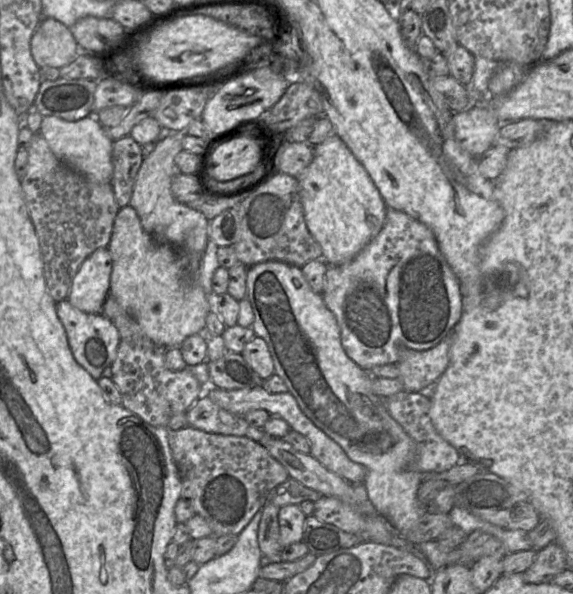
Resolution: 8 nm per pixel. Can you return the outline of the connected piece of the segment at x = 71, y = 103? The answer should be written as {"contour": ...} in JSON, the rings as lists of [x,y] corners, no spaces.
{"contour":[[[90,79],[42,80],[33,109],[43,117],[56,116],[67,121],[78,121],[93,114],[97,81]]]}

